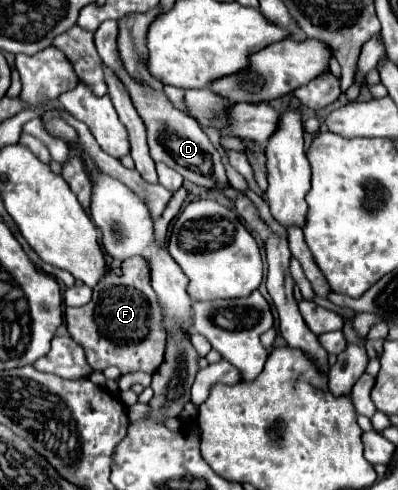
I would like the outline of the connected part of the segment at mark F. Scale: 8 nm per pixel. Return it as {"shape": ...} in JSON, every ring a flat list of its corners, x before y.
{"shape":[[143,256,127,258,121,268,123,268,121,276,115,276,109,272,93,288,93,298,89,304,79,308,67,308,65,324,69,334,85,348,87,362,93,366,93,370,105,370,109,366,117,366,121,374,137,372,137,370,153,374,157,366,161,366,163,362,167,342,165,342,165,334,161,334,161,326,157,326,157,322,161,322,161,310,157,310,157,296,153,294,153,288,151,288,151,268]]}

